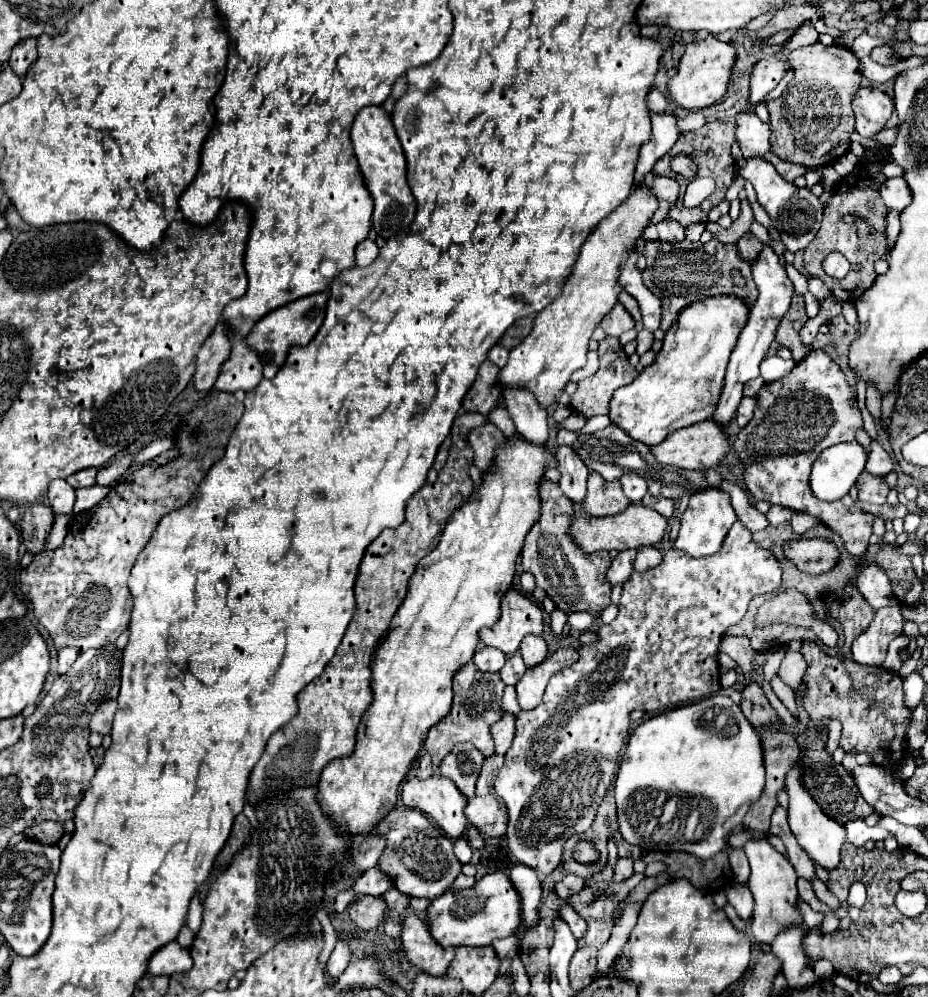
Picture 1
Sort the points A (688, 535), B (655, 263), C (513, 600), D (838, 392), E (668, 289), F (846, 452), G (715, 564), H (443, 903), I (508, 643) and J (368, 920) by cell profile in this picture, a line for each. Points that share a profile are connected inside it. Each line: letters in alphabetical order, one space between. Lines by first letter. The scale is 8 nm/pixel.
A
B E
C I
D
F
G
H
J

